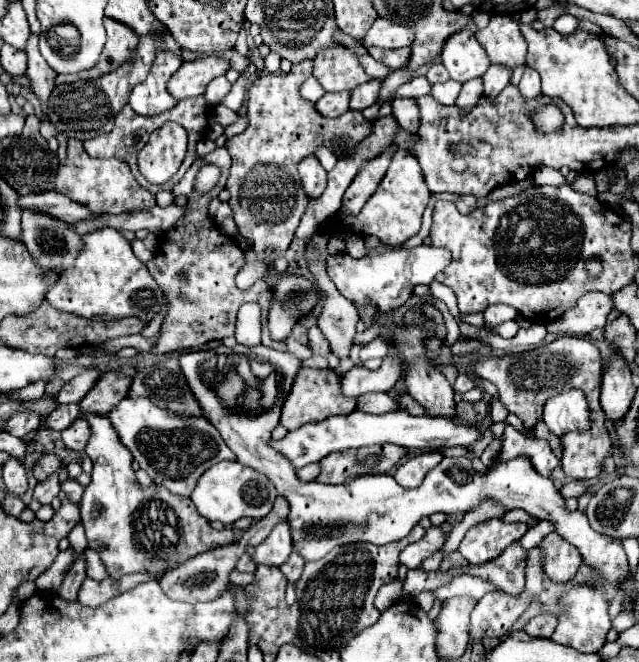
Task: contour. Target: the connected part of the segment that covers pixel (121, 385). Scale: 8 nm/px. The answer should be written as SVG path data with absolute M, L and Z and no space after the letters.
M107 371L97 385L81 399L79 407L79 417L85 417L89 413L95 415L109 415L109 411L113 411L113 407L117 407L117 403L127 397L127 391L131 387L131 379L125 377L117 377L111 371Z

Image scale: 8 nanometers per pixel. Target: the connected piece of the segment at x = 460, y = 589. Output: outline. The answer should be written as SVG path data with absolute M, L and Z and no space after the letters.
M459 575L457 579L453 579L451 583L439 587L433 591L435 599L439 601L445 601L449 597L455 597L455 595L471 595L475 599L481 599L485 593L489 591L501 591L497 585L481 579L481 577L473 577L473 575Z

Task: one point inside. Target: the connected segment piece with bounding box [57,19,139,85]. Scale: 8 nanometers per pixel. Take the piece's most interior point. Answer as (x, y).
(120, 39)

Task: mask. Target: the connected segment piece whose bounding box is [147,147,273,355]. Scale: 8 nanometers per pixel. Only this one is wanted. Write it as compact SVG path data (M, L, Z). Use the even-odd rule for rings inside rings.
M217 147L207 157L197 157L187 173L197 175L197 171L213 163L221 169L221 179L215 189L211 189L207 195L197 197L191 195L189 211L185 213L185 219L181 223L175 223L165 231L165 235L159 235L159 251L157 255L147 263L149 273L155 277L155 281L161 285L163 293L169 299L169 309L163 319L159 339L153 347L153 355L163 355L171 351L185 351L185 349L199 349L201 345L209 341L221 341L225 337L231 337L235 333L235 317L243 303L255 301L263 307L263 313L271 305L271 287L265 281L259 281L255 287L241 291L235 285L235 275L241 269L245 257L235 239L223 235L217 229L217 223L209 219L209 201L219 195L219 191L225 187L231 159L225 147Z

